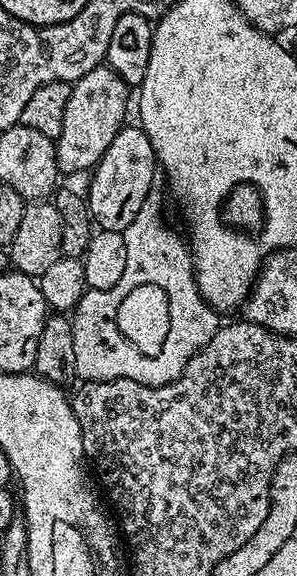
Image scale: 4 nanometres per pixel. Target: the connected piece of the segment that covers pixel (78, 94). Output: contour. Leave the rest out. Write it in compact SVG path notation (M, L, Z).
M102 66L83 74L72 85L67 98L67 110L63 110L63 130L55 138L57 166L62 173L85 172L96 168L107 146L119 134L126 123L125 111L131 108L131 88L108 66Z

